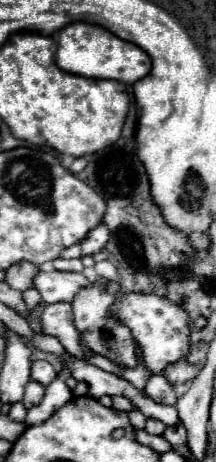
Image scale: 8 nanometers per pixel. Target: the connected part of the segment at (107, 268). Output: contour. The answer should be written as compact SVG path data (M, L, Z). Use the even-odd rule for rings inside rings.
M98 261L98 263L94 265L94 271L96 271L100 277L106 277L106 279L110 279L110 281L118 281L118 271L116 271L116 267L114 267L110 261Z

